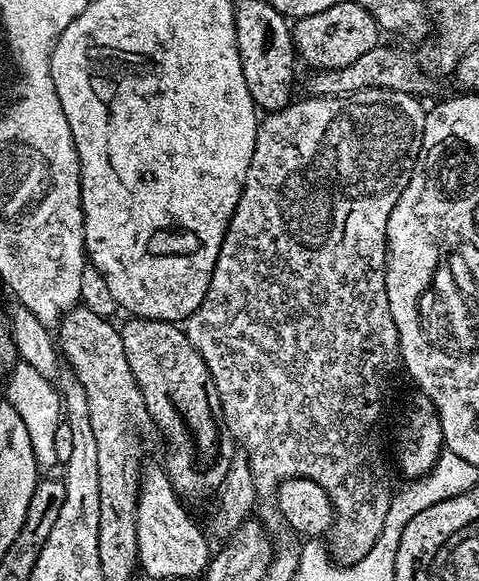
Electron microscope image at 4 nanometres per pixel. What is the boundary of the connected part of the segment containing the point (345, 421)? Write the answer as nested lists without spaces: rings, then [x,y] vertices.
[[[369,88],[363,92],[353,92],[348,98],[349,103],[347,104],[354,104],[347,106],[346,113],[343,116],[338,116],[340,100],[337,96],[310,96],[305,99],[295,99],[286,108],[281,108],[278,112],[271,112],[261,117],[258,133],[256,134],[256,146],[252,150],[252,166],[248,166],[248,178],[244,182],[244,190],[240,194],[240,202],[236,202],[236,210],[228,222],[228,230],[224,234],[224,242],[220,246],[220,254],[216,258],[216,266],[212,270],[212,278],[208,282],[208,290],[204,294],[204,302],[192,315],[186,317],[184,331],[190,340],[190,345],[198,351],[200,358],[204,358],[204,362],[212,374],[216,404],[220,409],[221,423],[224,425],[225,431],[232,437],[235,445],[241,449],[250,463],[257,495],[262,498],[264,496],[273,497],[282,481],[294,477],[311,479],[312,482],[319,483],[327,492],[327,496],[331,500],[331,506],[334,508],[334,520],[331,522],[328,531],[330,554],[339,562],[353,562],[359,560],[364,554],[368,554],[368,550],[372,548],[376,538],[380,536],[380,529],[384,526],[384,514],[388,514],[390,509],[392,487],[390,488],[389,482],[386,481],[386,460],[382,457],[382,444],[378,441],[378,423],[382,420],[382,403],[386,400],[386,387],[390,384],[390,375],[396,370],[399,371],[400,368],[400,353],[398,351],[396,322],[392,322],[392,310],[388,306],[388,294],[386,293],[386,231],[388,230],[388,218],[392,214],[396,202],[400,202],[400,194],[404,194],[404,186],[408,186],[408,182],[414,173],[414,167],[418,165],[418,157],[422,155],[422,139],[424,138],[424,122],[426,121],[427,109],[425,107],[422,108],[421,102],[418,101],[421,99],[417,95],[409,92],[388,90],[387,88]]]

